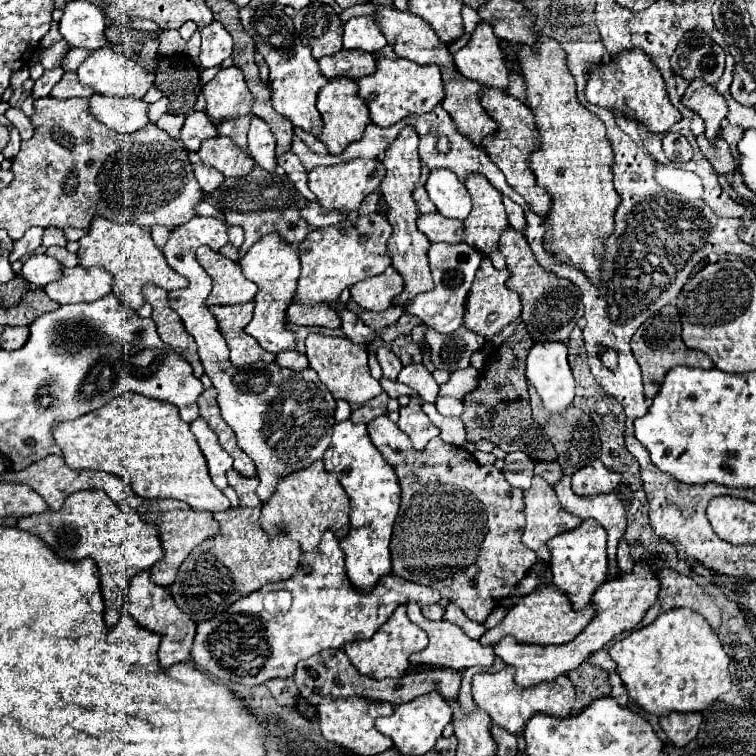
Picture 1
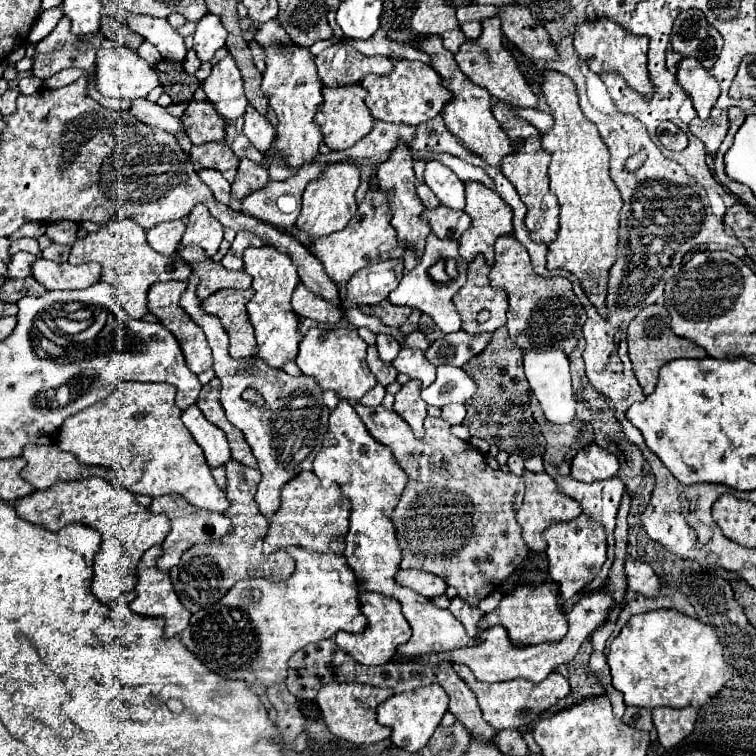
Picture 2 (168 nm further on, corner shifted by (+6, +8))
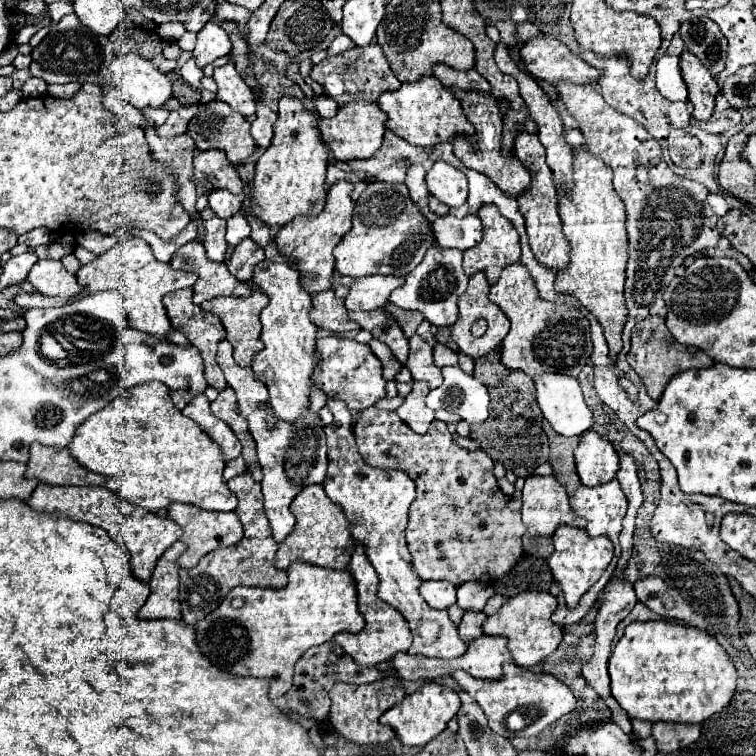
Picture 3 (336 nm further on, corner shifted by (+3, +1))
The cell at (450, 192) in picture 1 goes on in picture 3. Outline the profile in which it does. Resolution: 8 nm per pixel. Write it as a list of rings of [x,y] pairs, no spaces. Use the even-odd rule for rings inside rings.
[[[436,161],[434,167],[426,173],[426,185],[430,193],[448,207],[460,207],[468,197],[466,175],[456,167]]]

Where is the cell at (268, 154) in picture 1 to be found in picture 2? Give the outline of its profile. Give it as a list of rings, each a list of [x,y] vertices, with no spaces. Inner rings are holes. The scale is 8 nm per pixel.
[[[251,104],[247,106],[247,112],[245,112],[243,134],[251,140],[251,144],[261,154],[265,154],[271,148],[271,142],[275,140],[275,128],[273,128],[273,124],[263,114],[259,114]]]

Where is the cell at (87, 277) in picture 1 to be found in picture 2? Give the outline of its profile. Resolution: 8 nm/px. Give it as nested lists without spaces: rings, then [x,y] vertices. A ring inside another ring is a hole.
[[[37,258],[31,270],[33,278],[47,290],[83,290],[95,284],[101,274],[101,266],[95,262],[73,266],[69,262],[57,264],[45,258]]]

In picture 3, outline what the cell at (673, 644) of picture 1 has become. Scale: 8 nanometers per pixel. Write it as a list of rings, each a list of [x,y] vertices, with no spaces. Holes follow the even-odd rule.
[[[668,621],[630,623],[608,661],[612,697],[634,719],[702,723],[722,711],[736,693],[736,667],[716,637],[704,629]]]

